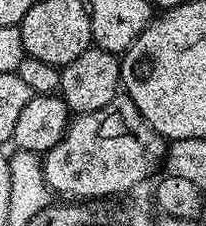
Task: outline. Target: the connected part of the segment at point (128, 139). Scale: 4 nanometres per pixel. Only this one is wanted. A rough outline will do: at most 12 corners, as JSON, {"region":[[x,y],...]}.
{"region":[[126,96],[76,114],[42,155],[71,200],[143,182],[168,143]]}

